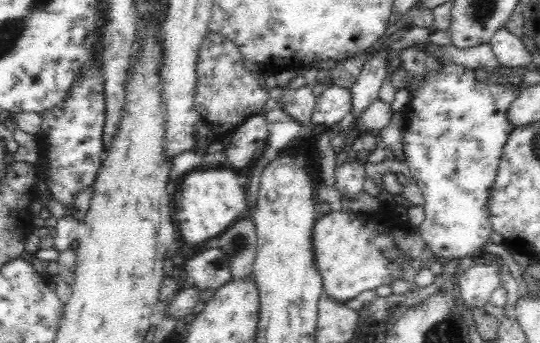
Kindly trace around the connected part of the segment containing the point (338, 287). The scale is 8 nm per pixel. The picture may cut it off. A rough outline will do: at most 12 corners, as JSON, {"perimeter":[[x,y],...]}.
{"perimeter":[[383,208],[331,210],[310,242],[326,296],[402,279]]}

